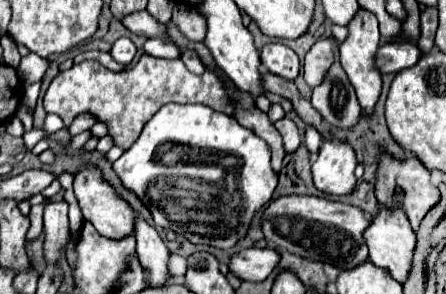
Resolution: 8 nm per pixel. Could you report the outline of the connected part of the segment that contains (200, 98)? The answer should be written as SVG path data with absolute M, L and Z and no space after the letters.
M141 54L139 62L121 72L111 72L95 60L85 60L75 64L73 68L59 72L45 92L43 106L47 112L53 112L63 118L65 126L81 112L91 112L99 120L109 124L109 134L115 140L115 146L131 148L131 144L139 138L143 124L167 102L177 104L205 104L217 112L233 114L229 108L229 100L225 98L223 86L217 82L217 76L211 72L203 72L203 76L191 74L181 60L165 60Z

